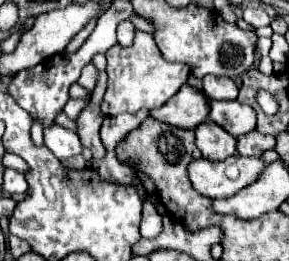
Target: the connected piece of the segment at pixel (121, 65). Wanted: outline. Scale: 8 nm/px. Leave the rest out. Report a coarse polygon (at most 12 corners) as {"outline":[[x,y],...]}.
{"outline":[[152,33],[106,51],[104,115],[158,109],[190,67]]}

